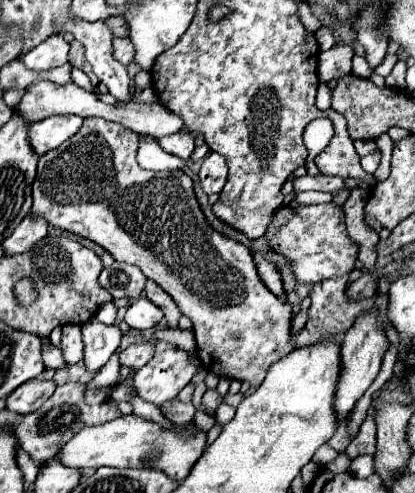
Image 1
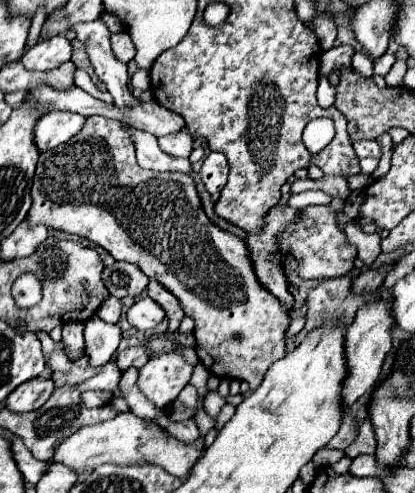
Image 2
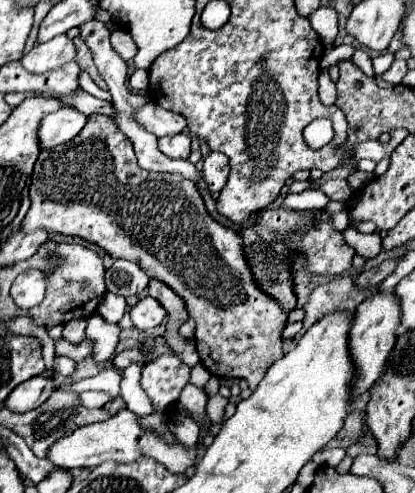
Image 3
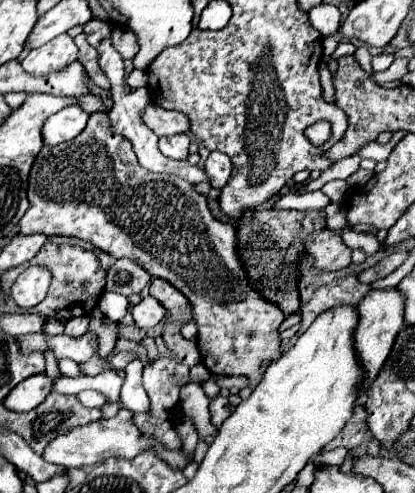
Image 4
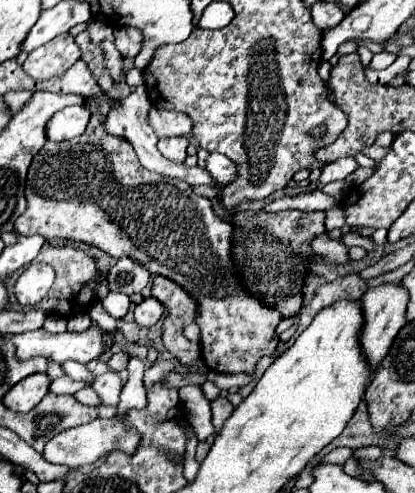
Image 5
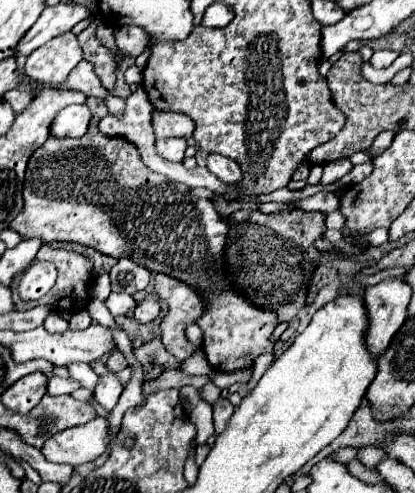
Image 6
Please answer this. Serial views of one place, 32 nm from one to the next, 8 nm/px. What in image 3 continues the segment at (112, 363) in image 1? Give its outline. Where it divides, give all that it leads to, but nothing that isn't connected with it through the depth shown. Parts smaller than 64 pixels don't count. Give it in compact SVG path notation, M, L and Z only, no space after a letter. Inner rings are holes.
M106 366L98 376L94 378L82 378L78 382L64 382L58 386L58 390L64 390L64 392L84 392L84 390L102 390L106 394L110 394L110 398L118 398L120 394L120 382L122 382L122 376L120 372L114 368L114 366Z

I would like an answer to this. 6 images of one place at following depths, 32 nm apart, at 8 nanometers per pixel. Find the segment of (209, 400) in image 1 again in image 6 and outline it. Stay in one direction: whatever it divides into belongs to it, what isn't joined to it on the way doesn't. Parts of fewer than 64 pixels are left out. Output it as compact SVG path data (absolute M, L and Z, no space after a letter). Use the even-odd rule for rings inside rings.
M220 398L214 404L214 428L216 428L216 434L222 434L226 430L226 424L232 418L232 414L234 414L234 406L230 404L230 400Z

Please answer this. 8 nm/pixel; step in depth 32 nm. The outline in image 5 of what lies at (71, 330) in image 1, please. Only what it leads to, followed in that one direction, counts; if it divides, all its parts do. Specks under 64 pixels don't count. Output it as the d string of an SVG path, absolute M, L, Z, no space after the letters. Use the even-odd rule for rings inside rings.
M82 312L78 316L68 318L68 330L72 330L72 332L82 332L82 330L90 328L90 324L92 324L92 320L90 320L88 312Z

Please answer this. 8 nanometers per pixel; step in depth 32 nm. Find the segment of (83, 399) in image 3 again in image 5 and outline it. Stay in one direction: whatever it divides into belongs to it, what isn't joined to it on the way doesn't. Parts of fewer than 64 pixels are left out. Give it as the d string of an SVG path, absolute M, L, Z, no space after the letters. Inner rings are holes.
M83 388L74 394L74 397L82 404L92 407L97 407L101 405L101 400L96 394L96 392L90 388Z

